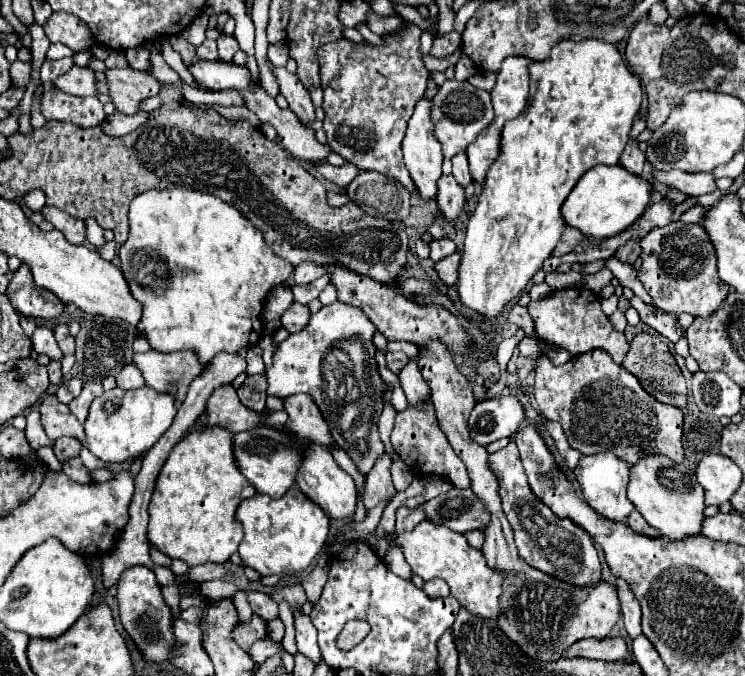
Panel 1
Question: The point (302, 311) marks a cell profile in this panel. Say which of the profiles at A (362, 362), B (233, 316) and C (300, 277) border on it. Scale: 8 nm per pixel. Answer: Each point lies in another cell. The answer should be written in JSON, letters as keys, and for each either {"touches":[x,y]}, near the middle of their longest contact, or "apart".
{"A":{"touches":[304,326]},"B":"apart","C":"apart"}

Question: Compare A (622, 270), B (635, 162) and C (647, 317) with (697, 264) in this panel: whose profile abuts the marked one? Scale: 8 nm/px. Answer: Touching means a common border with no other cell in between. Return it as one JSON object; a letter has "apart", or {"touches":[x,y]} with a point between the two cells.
{"A":{"touches":[645,289]},"B":"apart","C":{"touches":[665,311]}}

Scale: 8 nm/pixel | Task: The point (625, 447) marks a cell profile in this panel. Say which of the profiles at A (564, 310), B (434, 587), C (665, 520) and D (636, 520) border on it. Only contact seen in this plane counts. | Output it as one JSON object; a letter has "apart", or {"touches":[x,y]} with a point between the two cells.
{"A":{"touches":[603,350]},"B":"apart","C":{"touches":[658,454]},"D":"apart"}

